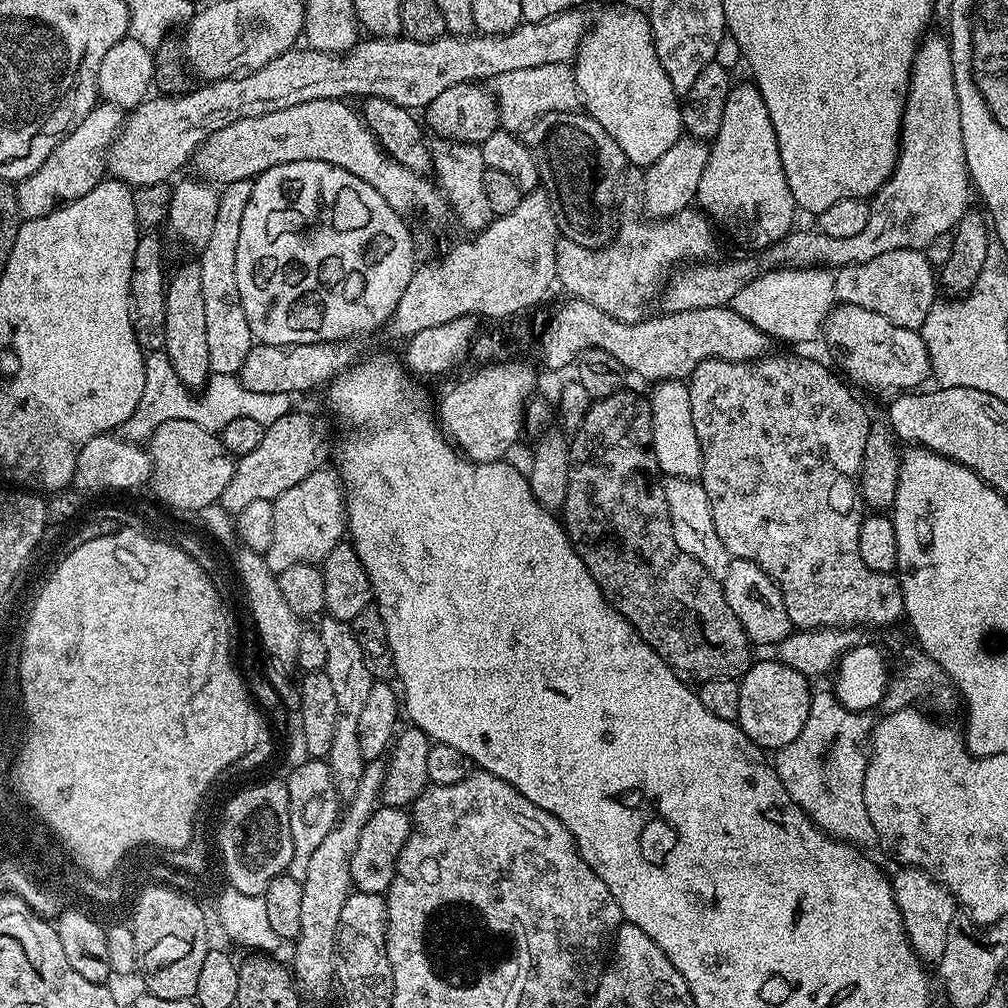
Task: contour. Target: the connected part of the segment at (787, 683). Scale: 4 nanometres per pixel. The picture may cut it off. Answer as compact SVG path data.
M778 658L757 659L746 675L739 677L739 682L738 718L735 723L759 748L779 750L802 734L814 695L814 688L808 685L811 684L809 677L786 666Z

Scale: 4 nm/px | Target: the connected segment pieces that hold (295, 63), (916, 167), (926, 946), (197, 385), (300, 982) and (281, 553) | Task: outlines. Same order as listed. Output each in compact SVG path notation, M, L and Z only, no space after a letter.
M573 10L542 22L522 22L514 30L497 36L445 34L434 42L364 38L348 52L320 52L317 48L296 46L260 69L224 80L210 80L193 92L188 90L177 96L156 94L131 109L123 128L108 146L107 175L133 189L171 181L210 134L230 126L230 122L238 122L238 118L258 118L258 114L286 110L286 106L302 102L377 96L409 110L424 110L450 86L484 82L506 70L524 70L526 66L568 64L586 31L584 14Z
M925 35L916 47L908 97L900 123L896 165L884 185L871 197L868 205L870 219L866 227L853 237L845 238L830 238L830 234L819 230L793 230L761 251L755 257L757 260L728 260L725 264L696 262L681 267L667 277L662 288L663 307L667 311L731 305L742 286L755 280L761 272L771 272L773 268L822 267L839 270L846 265L868 262L890 250L927 249L938 234L955 229L970 208L970 177L962 146L962 114L958 110L958 90L954 86L952 47L948 45L947 35L932 35Z
M897 867L895 876L891 877L892 893L900 907L904 929L908 935L908 941L916 957L925 965L939 965L942 958L942 950L946 950L946 934L950 934L950 922L958 914L956 900L930 874L926 874L921 868Z
M199 263L184 264L168 279L166 294L166 342L164 352L188 389L200 390L209 380L210 349L206 342L206 301L202 294L202 270Z
M383 759L365 763L357 793L352 800L347 801L330 834L322 838L322 842L310 857L310 867L302 881L302 923L294 941L293 960L290 963L290 971L299 991L305 997L313 996L316 1000L324 1000L334 992L338 922L342 918L342 906L346 906L346 898L354 891L350 860L354 854L354 846L358 846L358 838L362 835L362 826L370 822L381 803L380 791L384 788L385 767Z
M325 466L315 468L298 486L290 486L286 494L282 494L272 501L274 506L274 538L270 541L270 546L263 552L266 566L270 570L279 574L282 570L287 570L290 566L299 564L319 565L334 550L334 546L341 543L346 536L346 517L344 514L344 494L345 491L340 483L339 475L330 470L331 467Z

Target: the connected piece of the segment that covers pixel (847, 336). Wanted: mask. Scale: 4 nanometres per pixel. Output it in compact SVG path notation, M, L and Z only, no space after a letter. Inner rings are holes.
M837 303L824 319L822 340L828 343L828 348L832 351L833 358L836 359L835 367L845 377L848 375L853 380L853 382L851 381L853 385L865 384L868 388L916 390L923 385L920 383L924 379L929 379L932 370L932 359L928 357L926 342L922 342L917 329L894 326L894 322L890 322L890 318L882 318L882 314L874 314L874 310L866 310L862 306Z

